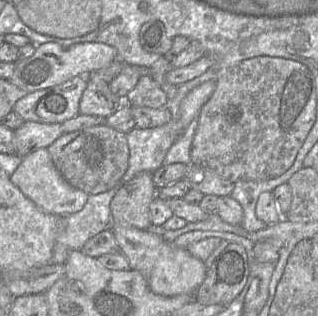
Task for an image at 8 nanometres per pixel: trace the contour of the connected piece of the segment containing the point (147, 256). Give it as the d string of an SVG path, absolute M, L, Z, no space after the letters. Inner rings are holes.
M112 222L110 230L116 239L120 252L129 262L129 269L141 273L153 293L166 297L181 294L195 295L199 286L204 282L207 275L205 263L185 249L164 241L158 234L149 230L113 226Z

